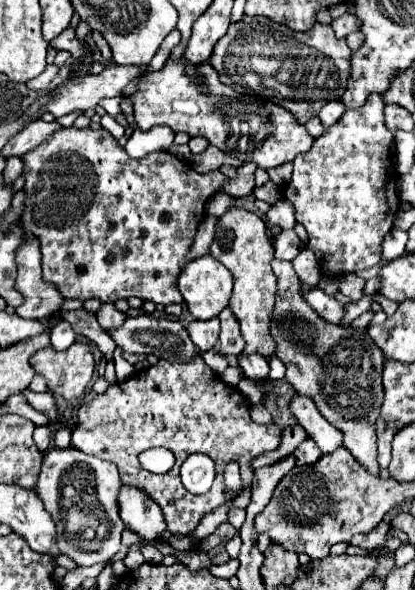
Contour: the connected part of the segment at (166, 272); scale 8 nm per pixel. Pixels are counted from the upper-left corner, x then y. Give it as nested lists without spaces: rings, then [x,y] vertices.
[[[62,127],[60,131],[54,131],[52,137],[44,143],[40,143],[40,147],[28,151],[28,155],[22,157],[24,161],[24,213],[20,217],[22,221],[22,229],[26,233],[32,233],[38,237],[40,241],[40,249],[42,249],[42,279],[50,285],[54,285],[60,295],[64,299],[80,299],[86,301],[90,297],[100,299],[102,303],[110,303],[110,301],[118,301],[118,299],[130,299],[130,297],[140,297],[144,301],[152,301],[156,305],[170,305],[170,303],[182,303],[182,295],[176,289],[176,275],[182,267],[182,259],[186,257],[186,253],[190,251],[192,239],[196,235],[198,223],[204,217],[204,207],[206,207],[206,199],[210,199],[214,193],[222,191],[222,183],[224,177],[220,171],[210,171],[206,175],[198,175],[188,163],[176,159],[172,153],[168,151],[156,151],[152,155],[146,155],[144,159],[132,159],[128,157],[128,153],[118,147],[116,139],[106,131],[106,129],[76,129],[76,127]]]

